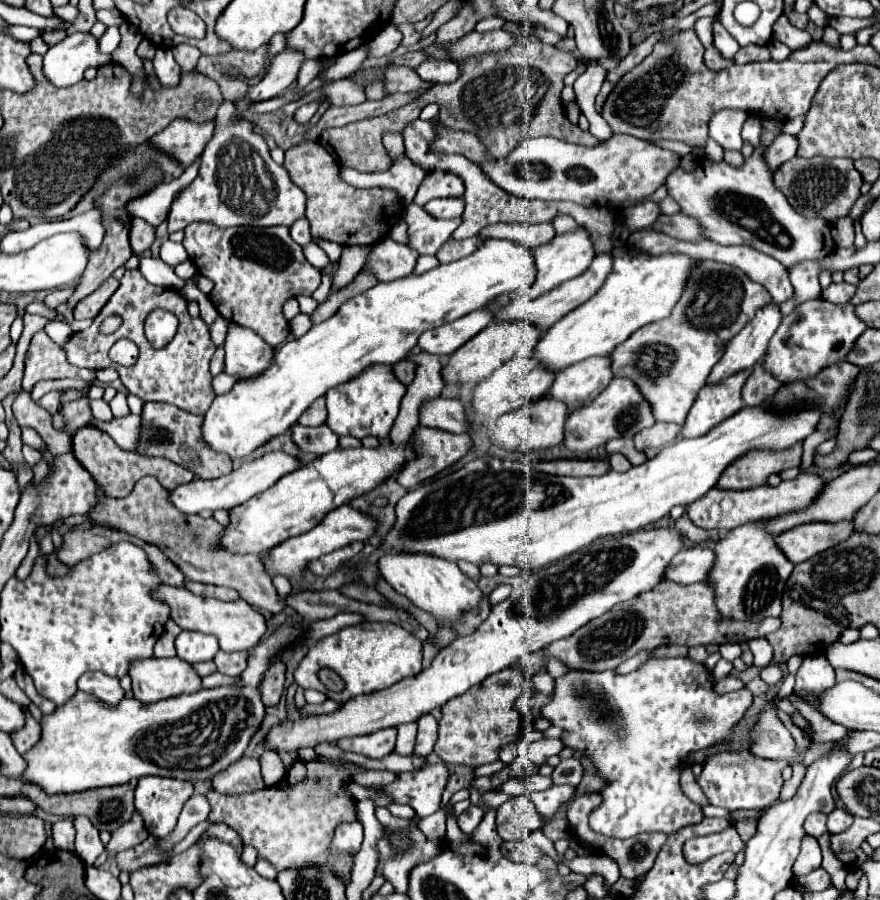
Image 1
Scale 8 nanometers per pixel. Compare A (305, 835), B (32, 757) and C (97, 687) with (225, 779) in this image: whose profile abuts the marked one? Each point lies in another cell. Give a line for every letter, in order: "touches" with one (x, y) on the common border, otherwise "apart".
A: touches (236, 795)
B: touches (226, 769)
C: apart

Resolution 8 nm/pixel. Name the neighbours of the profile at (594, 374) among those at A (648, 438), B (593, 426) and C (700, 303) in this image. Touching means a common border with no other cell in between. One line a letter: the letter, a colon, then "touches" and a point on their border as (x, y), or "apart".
A: apart
B: touches (593, 398)
C: touches (610, 366)

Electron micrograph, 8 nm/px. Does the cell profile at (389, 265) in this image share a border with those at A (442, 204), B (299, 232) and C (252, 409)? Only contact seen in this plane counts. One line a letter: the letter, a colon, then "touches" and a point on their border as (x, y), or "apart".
A: apart
B: apart
C: touches (395, 279)

